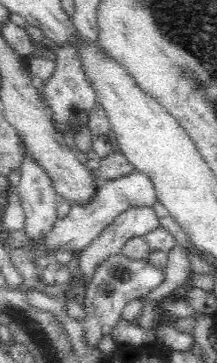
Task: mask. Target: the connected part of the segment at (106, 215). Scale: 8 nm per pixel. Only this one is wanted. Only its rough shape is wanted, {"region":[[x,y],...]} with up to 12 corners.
{"region":[[135,170],[100,181],[92,202],[67,216],[24,254],[45,248],[81,253],[120,214],[157,202]]}

